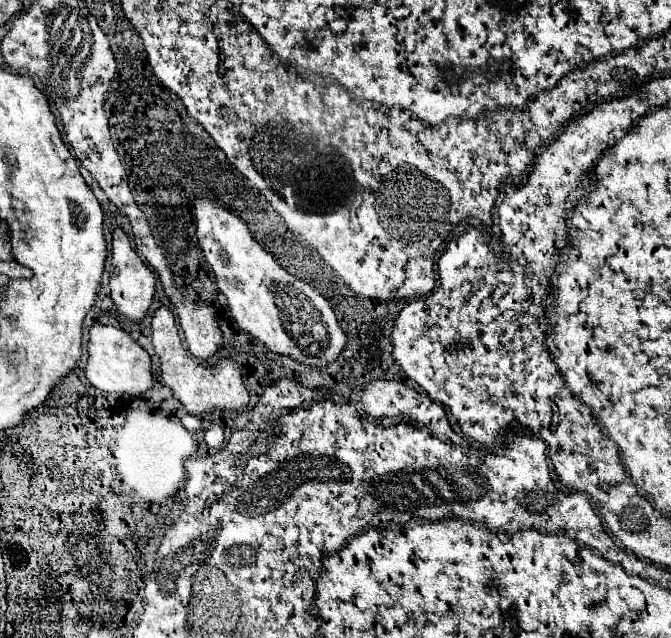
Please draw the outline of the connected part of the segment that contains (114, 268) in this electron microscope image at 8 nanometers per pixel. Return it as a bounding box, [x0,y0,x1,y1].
[111,228,155,320]

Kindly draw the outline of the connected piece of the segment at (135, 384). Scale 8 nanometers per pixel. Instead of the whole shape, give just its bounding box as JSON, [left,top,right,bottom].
[85,324,153,396]

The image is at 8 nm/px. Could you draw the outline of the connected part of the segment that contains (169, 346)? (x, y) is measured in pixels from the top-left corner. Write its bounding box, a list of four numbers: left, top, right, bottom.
[151,306,249,416]

